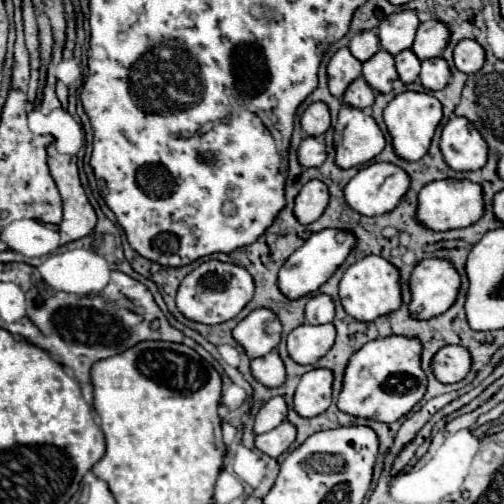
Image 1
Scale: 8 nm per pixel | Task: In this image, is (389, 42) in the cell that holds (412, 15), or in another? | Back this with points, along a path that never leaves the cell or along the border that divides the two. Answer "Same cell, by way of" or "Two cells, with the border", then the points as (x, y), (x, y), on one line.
Same cell, by way of (398, 34)

